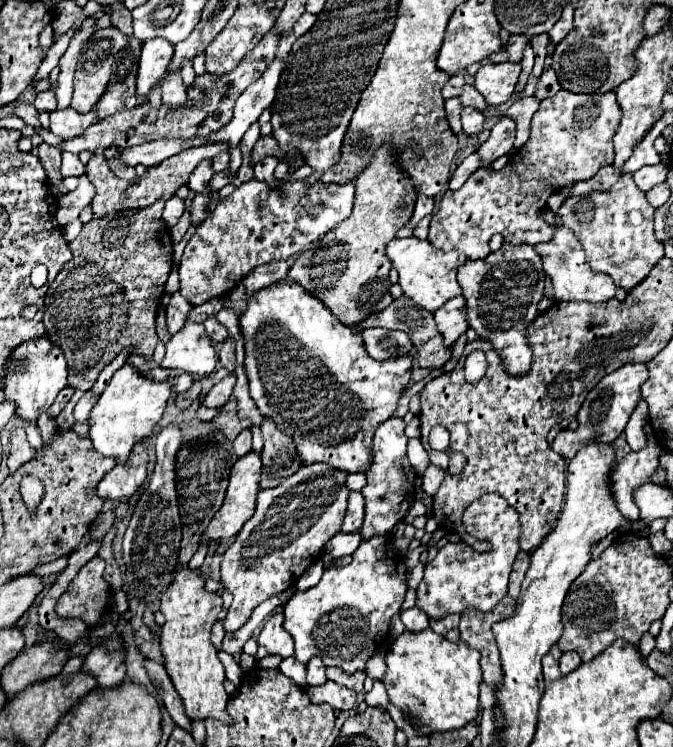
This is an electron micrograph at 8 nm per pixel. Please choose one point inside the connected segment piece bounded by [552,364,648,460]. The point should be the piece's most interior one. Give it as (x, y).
(609, 405)

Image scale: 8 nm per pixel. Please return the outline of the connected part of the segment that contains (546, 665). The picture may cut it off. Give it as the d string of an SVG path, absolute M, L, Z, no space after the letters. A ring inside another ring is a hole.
M554 646L544 658L542 658L542 672L544 672L544 680L546 684L550 684L552 680L558 680L562 674L560 674L560 668L558 668L558 660L560 660L562 652L558 650L558 646Z

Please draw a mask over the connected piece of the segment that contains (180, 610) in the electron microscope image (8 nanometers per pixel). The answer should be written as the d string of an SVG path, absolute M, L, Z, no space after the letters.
M180 568L174 572L174 582L162 596L162 614L166 622L162 626L160 650L164 658L164 668L182 698L188 718L194 720L220 720L230 726L232 718L226 712L228 694L222 686L224 666L218 660L218 652L210 642L210 628L216 622L216 614L222 610L222 598L214 592L204 590L204 580L198 572L190 568Z

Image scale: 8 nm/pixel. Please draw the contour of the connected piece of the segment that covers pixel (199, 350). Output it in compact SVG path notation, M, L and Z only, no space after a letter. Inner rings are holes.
M186 324L168 340L166 356L160 366L204 376L216 368L216 362L216 350L204 330L204 324Z

